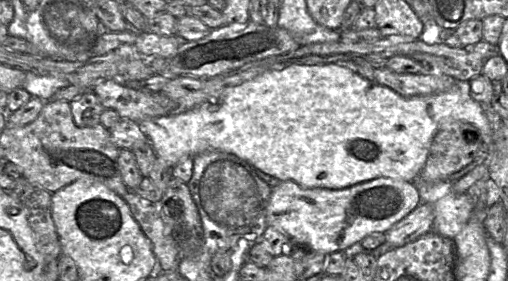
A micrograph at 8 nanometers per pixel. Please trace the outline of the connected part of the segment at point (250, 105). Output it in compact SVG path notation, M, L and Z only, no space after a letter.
M334 63L290 64L283 69L267 70L251 80L226 87L216 102L204 103L194 109L178 111L165 116L143 120L138 124L140 129L148 137L156 157L163 159L166 165L169 164L171 167L183 157L194 157L196 154L207 151L223 151L235 154L255 169L278 179L280 182L292 181L305 188L343 189L379 177L412 181L419 176L429 154L433 137L440 125L445 121L461 120L472 123L479 128L484 143L489 145L492 142L492 129L482 106L479 101L474 100L470 96L470 82L467 80L456 80L456 84L457 87L446 92L405 97L389 87L379 84L376 81L368 80L347 67Z

